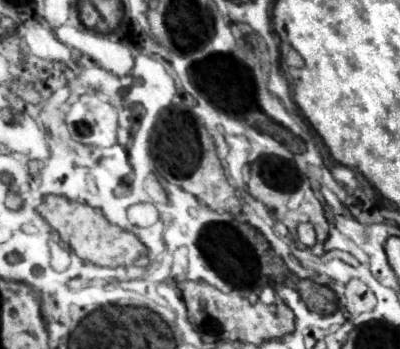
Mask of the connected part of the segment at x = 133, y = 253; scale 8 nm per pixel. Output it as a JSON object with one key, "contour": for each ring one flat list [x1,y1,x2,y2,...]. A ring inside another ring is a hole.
{"contour":[[45,196,45,200,39,206,39,212,47,218,47,222,53,226,53,230,61,236,63,242,67,242,79,258,91,264,97,266,147,266,149,264,145,244,135,234,113,226,97,208,61,196]]}

